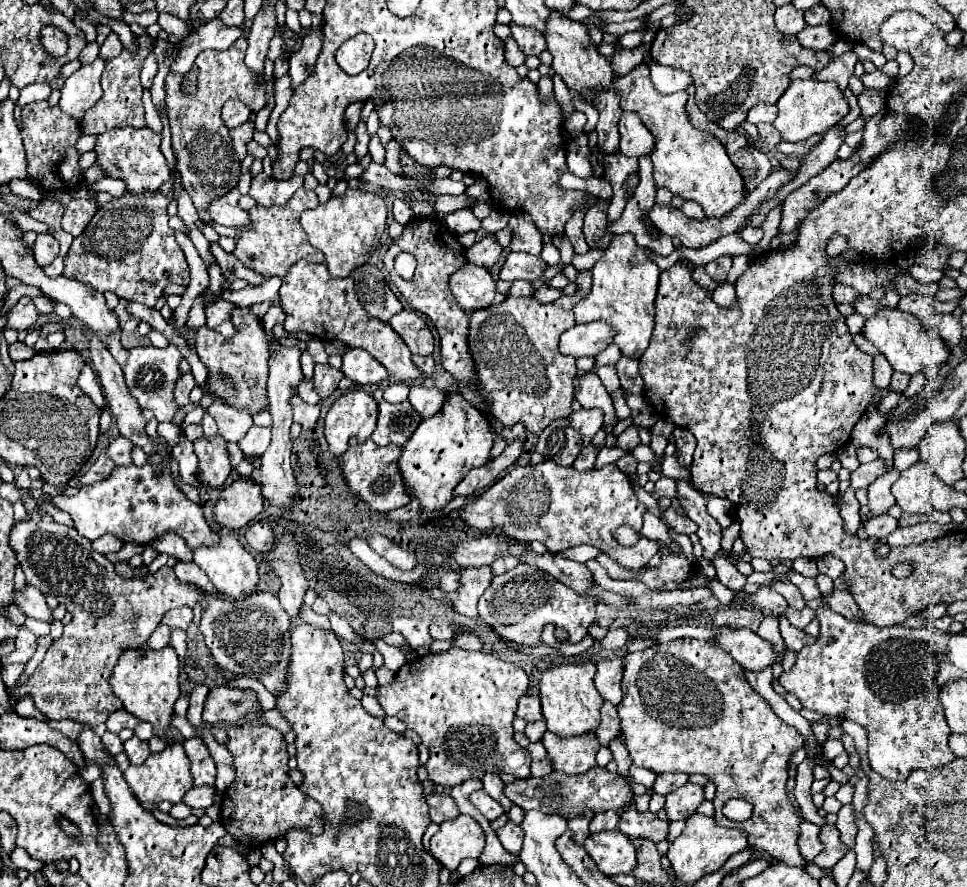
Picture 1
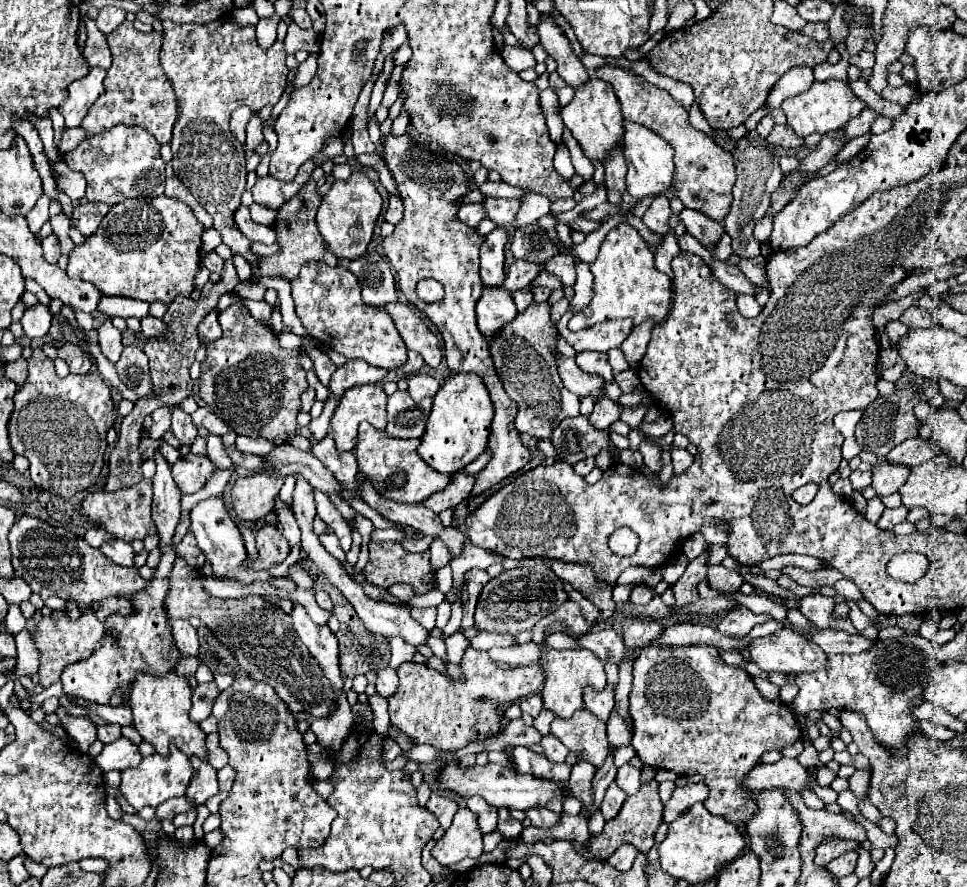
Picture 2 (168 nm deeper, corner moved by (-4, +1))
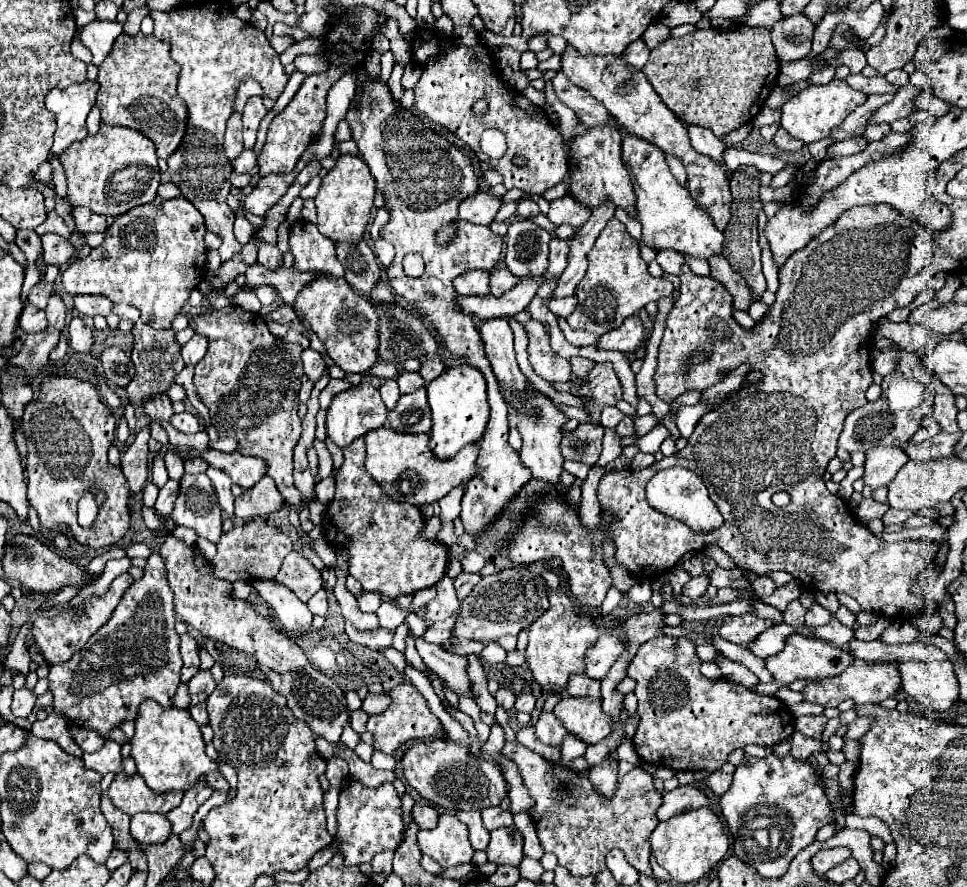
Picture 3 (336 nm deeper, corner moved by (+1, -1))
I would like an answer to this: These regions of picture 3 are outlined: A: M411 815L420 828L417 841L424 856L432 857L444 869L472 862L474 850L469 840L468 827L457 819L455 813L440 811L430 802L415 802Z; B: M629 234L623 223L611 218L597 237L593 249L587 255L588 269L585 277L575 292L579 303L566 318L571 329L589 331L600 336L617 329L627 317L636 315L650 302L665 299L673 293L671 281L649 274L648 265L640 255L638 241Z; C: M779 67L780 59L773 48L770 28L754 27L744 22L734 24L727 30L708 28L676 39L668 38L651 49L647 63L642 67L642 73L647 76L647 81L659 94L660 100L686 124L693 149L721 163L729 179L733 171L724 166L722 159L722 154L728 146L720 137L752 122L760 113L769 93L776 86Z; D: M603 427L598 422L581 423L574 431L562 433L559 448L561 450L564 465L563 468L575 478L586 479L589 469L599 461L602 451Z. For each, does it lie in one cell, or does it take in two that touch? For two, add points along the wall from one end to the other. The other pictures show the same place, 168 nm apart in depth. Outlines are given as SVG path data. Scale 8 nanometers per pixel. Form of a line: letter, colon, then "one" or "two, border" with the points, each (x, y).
A: two, border (441, 811), (437, 817), (437, 824), (433, 828), (420, 830)
B: one
C: two, border (686, 124), (705, 126), (719, 137)
D: two, border (564, 461), (579, 460), (589, 468)

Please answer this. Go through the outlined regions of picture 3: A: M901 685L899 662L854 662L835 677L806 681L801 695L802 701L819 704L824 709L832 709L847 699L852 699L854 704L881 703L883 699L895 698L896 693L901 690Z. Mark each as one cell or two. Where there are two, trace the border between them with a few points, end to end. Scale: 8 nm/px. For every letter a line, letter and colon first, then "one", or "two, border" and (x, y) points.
A: one

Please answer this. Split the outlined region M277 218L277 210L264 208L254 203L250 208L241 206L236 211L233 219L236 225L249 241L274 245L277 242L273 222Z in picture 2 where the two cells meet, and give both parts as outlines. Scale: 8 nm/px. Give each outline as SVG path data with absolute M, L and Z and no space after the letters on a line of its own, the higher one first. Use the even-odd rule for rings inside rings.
M254 203L249 208L249 211L251 219L263 225L273 226L273 222L275 218L277 218L277 210L270 210L268 208L264 208L257 203Z
M241 206L233 216L236 225L249 241L274 245L277 242L276 232L273 226L267 226L251 219L249 207Z

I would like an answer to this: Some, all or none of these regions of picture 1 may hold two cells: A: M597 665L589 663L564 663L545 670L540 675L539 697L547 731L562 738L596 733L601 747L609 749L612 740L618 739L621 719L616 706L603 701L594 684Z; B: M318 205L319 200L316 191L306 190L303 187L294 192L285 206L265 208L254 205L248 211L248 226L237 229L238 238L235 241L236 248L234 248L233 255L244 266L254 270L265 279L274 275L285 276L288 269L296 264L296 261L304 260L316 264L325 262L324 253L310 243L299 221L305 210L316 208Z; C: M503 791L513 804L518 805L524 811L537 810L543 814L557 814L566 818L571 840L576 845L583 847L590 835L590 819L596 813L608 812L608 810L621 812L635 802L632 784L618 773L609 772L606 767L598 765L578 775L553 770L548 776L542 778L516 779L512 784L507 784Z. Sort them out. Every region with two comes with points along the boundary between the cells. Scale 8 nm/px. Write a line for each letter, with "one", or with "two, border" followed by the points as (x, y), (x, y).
A: two, border (603, 701), (600, 705), (600, 722), (595, 732)
B: one
C: two, border (594, 814), (587, 811), (582, 816), (567, 819)

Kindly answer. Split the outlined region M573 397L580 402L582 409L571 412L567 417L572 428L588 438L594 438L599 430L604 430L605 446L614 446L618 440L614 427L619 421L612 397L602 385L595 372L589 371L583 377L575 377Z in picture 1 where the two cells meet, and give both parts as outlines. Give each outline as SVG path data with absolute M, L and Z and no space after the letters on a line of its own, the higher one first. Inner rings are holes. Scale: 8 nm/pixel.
M589 371L583 377L575 377L575 392L573 397L580 402L584 409L599 409L603 413L603 430L605 446L614 446L618 440L614 435L614 427L619 421L616 418L616 410L612 397L602 385L602 381L595 372Z
M584 409L571 412L567 417L572 428L588 438L594 438L603 429L603 413L599 409Z

